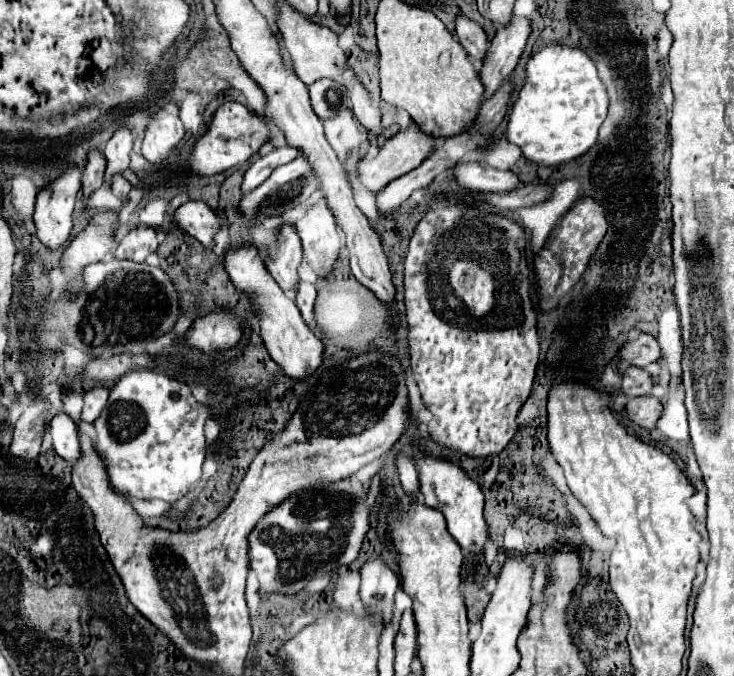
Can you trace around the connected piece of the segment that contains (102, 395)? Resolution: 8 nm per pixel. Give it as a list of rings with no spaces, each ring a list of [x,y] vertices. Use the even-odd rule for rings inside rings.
[[[95,387],[91,391],[85,393],[85,405],[81,411],[81,421],[85,423],[93,423],[99,419],[99,415],[103,413],[103,409],[107,407],[107,399],[109,399],[109,389],[105,387]]]

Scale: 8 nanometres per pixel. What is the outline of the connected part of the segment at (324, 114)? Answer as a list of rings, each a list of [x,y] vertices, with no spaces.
[[[317,81],[309,87],[311,107],[319,119],[331,119],[339,111],[349,107],[347,91],[343,85],[335,85],[335,81]]]

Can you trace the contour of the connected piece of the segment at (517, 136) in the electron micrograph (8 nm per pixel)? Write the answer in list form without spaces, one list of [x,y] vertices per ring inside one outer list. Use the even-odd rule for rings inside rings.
[[[547,45],[527,63],[527,81],[511,107],[507,123],[509,141],[519,145],[529,161],[559,165],[587,153],[597,143],[607,107],[609,95],[597,75],[595,63],[581,49]]]

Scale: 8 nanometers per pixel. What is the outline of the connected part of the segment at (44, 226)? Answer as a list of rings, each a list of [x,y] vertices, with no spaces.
[[[71,167],[47,189],[39,191],[35,207],[35,227],[39,241],[49,249],[61,249],[71,235],[71,215],[75,209],[77,193],[81,189],[81,169]]]

